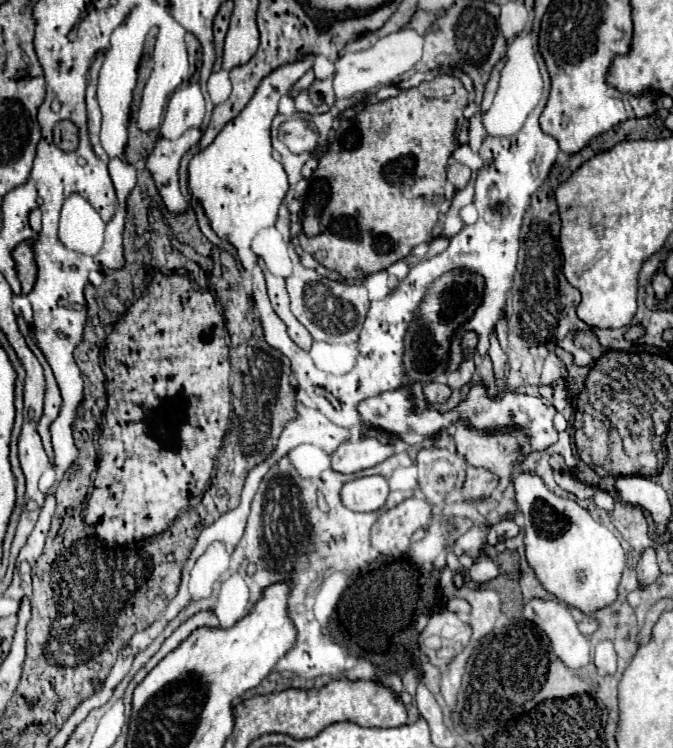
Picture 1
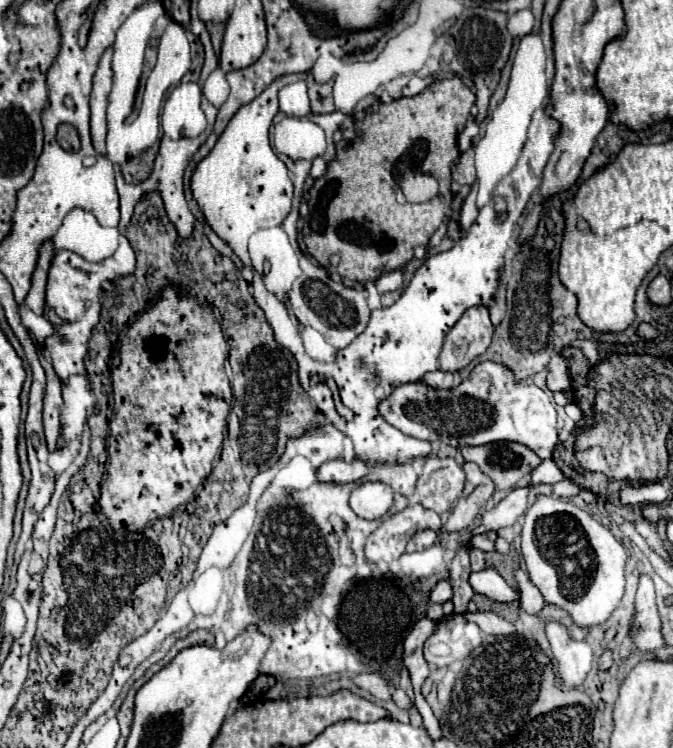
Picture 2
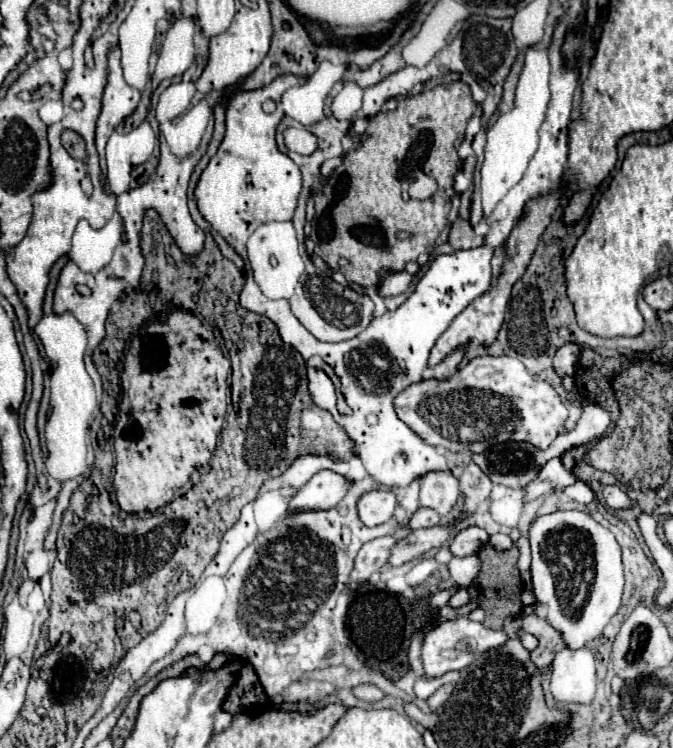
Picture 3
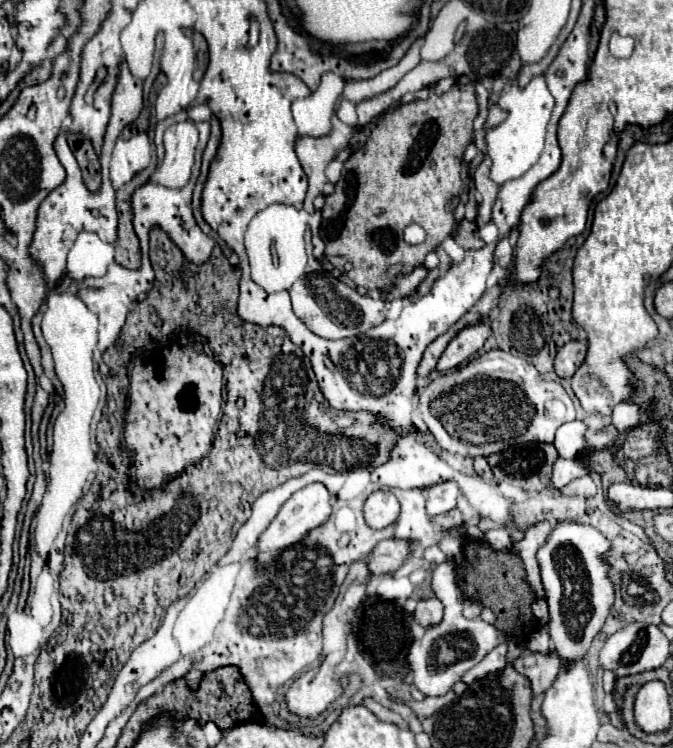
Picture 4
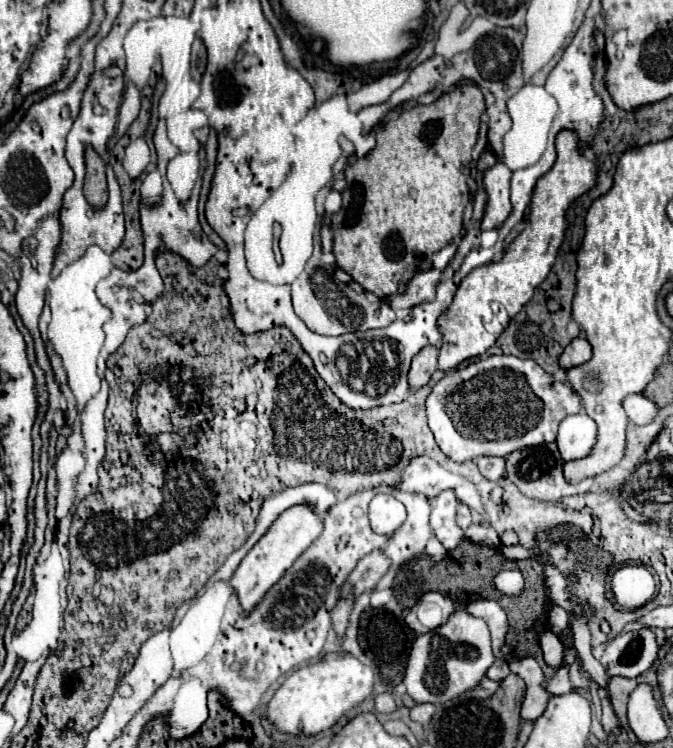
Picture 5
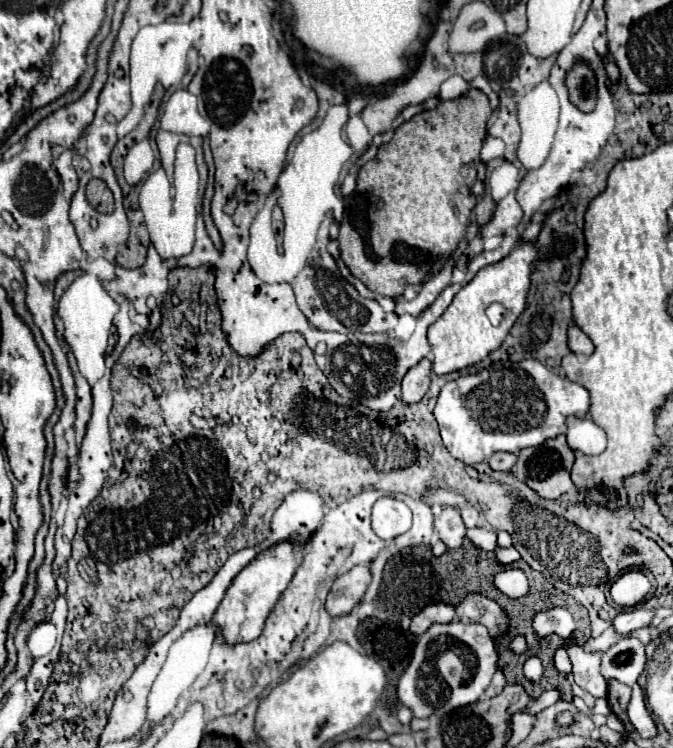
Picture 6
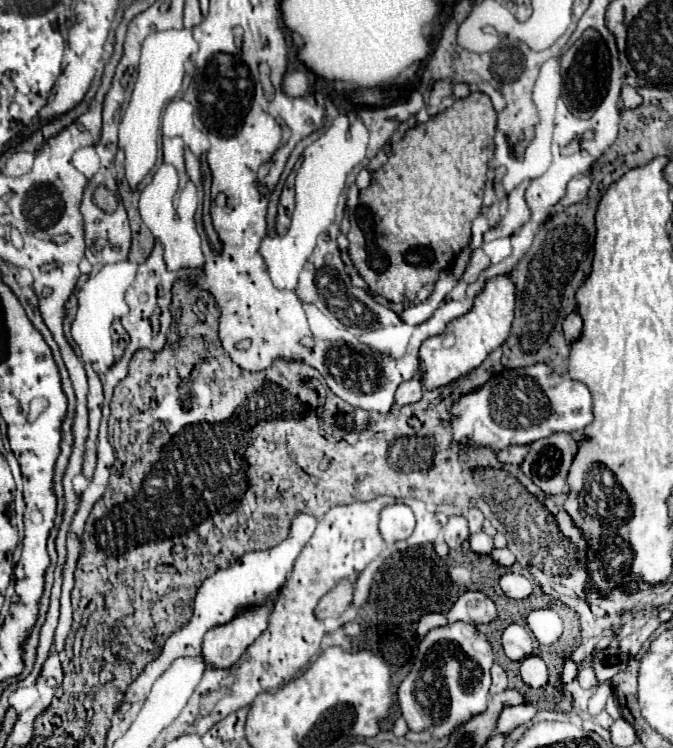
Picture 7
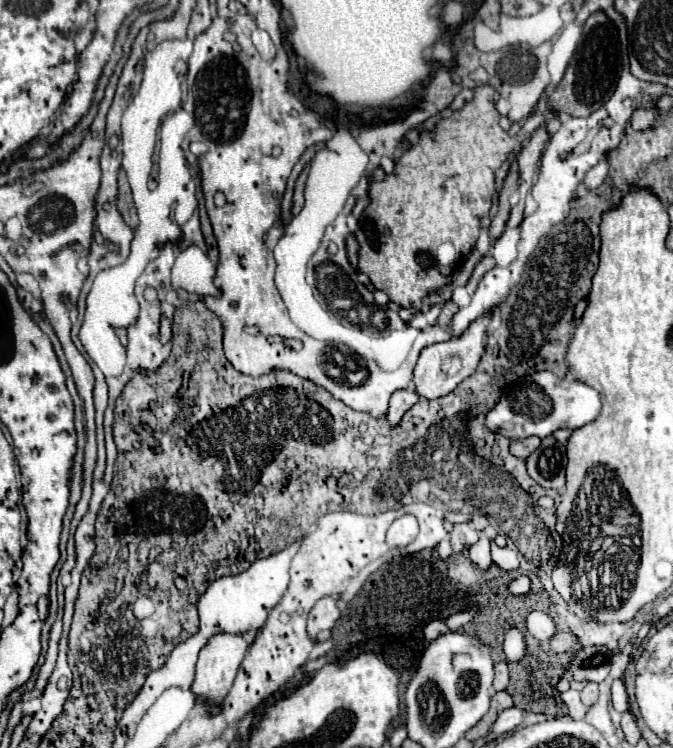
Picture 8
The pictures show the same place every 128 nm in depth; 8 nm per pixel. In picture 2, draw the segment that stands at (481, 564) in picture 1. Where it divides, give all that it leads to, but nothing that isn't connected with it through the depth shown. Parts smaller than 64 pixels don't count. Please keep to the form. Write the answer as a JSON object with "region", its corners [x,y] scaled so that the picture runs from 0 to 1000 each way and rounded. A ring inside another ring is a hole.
{"region":[[[725,759],[725,762],[713,762],[713,765],[701,765],[698,773],[695,773],[698,783],[704,786],[704,791],[710,794],[719,794],[737,805],[764,805],[764,802],[773,802],[773,791],[758,786],[749,773]]]}

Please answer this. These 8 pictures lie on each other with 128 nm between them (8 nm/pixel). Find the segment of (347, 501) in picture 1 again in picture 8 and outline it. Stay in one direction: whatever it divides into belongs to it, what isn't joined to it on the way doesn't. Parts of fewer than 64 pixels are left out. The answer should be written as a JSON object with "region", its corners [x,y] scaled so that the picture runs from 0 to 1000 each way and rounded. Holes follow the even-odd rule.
{"region":[[[597,690],[577,706],[577,727],[582,733],[600,733],[621,717],[621,695],[615,690]]]}

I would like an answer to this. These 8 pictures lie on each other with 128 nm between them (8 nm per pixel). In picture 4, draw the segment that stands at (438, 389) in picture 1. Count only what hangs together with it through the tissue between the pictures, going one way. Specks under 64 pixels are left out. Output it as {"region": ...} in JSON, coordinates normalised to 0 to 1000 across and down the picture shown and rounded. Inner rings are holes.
{"region":[[[716,428],[710,433],[698,433],[692,439],[686,439],[663,463],[663,468],[657,471],[654,481],[651,481],[651,495],[669,495],[675,489],[681,489],[684,484],[695,481],[704,471],[710,471],[719,457],[728,452],[731,439],[725,433],[725,428]]]}

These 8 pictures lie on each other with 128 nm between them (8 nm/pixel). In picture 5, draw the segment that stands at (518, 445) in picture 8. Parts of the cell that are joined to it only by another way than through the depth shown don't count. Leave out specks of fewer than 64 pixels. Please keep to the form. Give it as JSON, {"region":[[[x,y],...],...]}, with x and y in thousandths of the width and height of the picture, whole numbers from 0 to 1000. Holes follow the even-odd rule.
{"region":[[[710,610],[707,620],[713,626],[713,631],[725,639],[725,642],[740,642],[749,634],[749,623],[752,615],[749,612],[728,612],[728,610]]]}

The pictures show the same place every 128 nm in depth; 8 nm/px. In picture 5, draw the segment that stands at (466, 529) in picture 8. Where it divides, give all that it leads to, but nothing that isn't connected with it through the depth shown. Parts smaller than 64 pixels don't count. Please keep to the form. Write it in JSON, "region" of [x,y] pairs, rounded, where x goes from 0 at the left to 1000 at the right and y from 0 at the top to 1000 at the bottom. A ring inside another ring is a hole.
{"region":[[[669,655],[642,668],[639,703],[663,735],[675,735],[689,722],[689,709],[678,701],[678,679],[681,668]]]}

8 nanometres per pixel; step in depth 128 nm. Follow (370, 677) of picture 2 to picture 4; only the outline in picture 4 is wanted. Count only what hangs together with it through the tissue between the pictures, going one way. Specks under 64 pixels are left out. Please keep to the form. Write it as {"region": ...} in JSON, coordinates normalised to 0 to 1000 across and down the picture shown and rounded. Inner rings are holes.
{"region":[[[544,933],[541,941],[544,941],[544,947],[547,947],[565,965],[579,965],[579,968],[588,968],[591,973],[606,973],[606,968],[597,963],[597,957],[591,957],[591,955],[585,955],[582,949],[565,944],[565,941],[556,939],[553,933]]]}

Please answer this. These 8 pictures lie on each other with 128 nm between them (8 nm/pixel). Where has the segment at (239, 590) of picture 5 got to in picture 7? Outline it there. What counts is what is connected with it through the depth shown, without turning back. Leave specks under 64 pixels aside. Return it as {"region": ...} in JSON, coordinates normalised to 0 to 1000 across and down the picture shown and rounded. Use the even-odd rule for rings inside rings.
{"region":[[[407,802],[392,810],[360,816],[345,832],[306,845],[300,858],[300,880],[309,893],[345,893],[366,866],[395,842]]]}

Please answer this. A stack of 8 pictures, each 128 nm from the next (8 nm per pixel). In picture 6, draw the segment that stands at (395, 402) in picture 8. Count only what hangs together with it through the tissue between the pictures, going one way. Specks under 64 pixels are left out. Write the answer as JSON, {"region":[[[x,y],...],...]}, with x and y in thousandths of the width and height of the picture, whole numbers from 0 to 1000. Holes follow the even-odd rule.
{"region":[[[627,481],[615,492],[606,495],[606,500],[597,508],[597,537],[600,540],[618,540],[627,535],[639,516],[639,497],[642,487],[636,481]]]}

